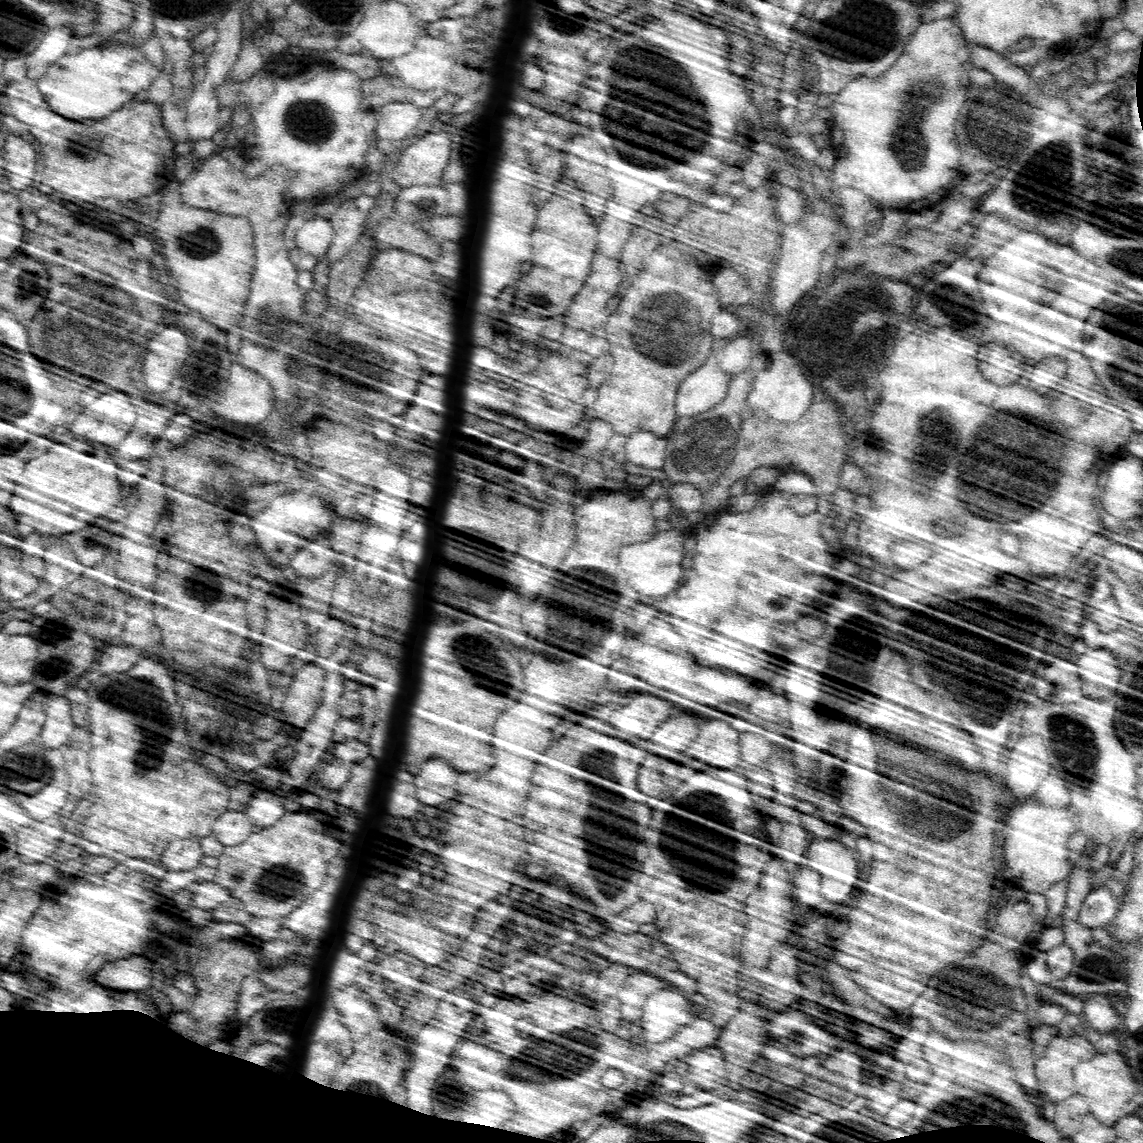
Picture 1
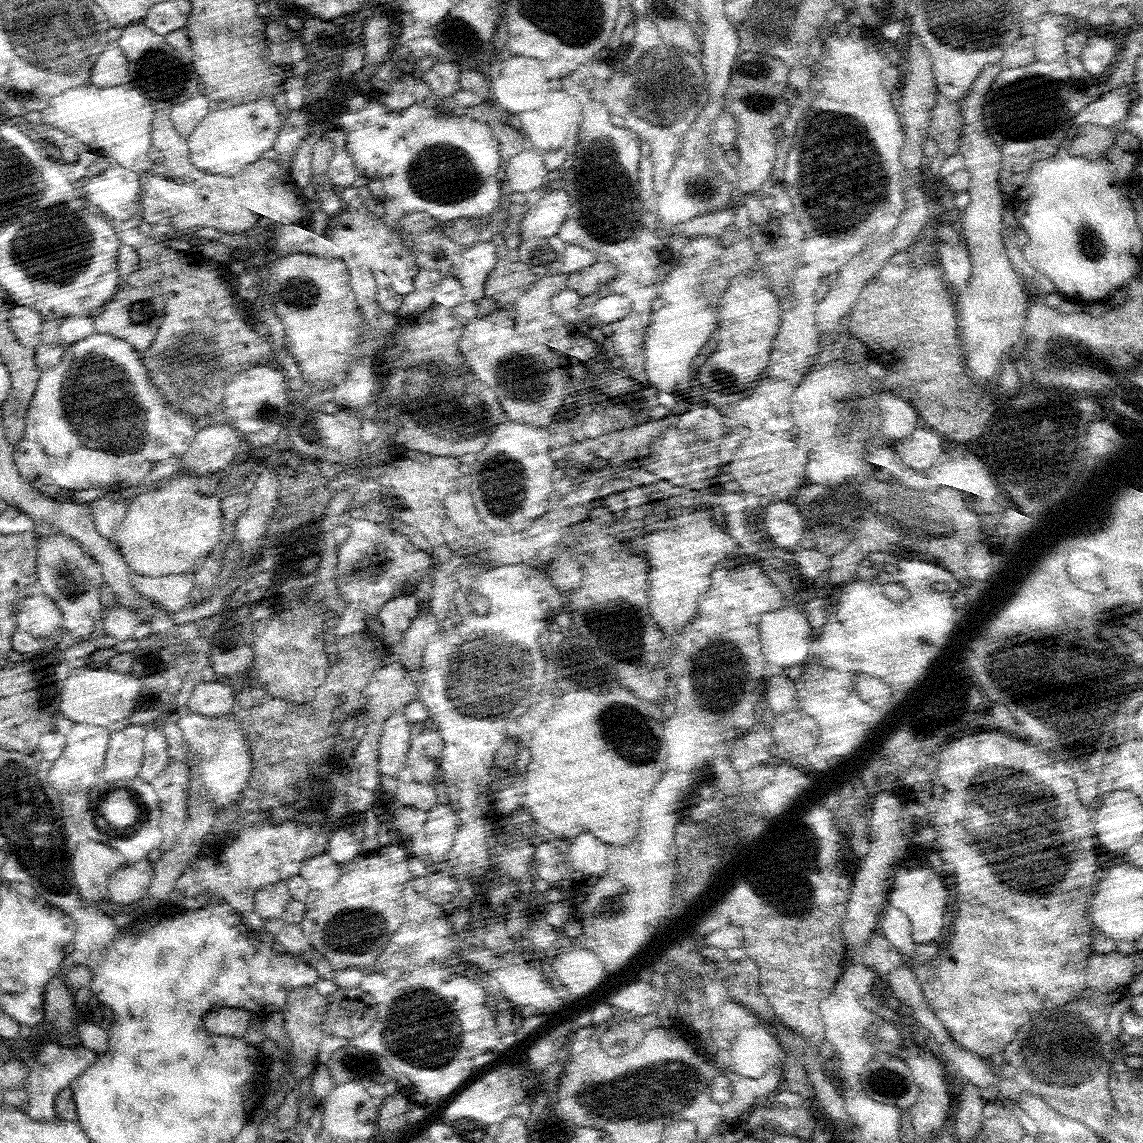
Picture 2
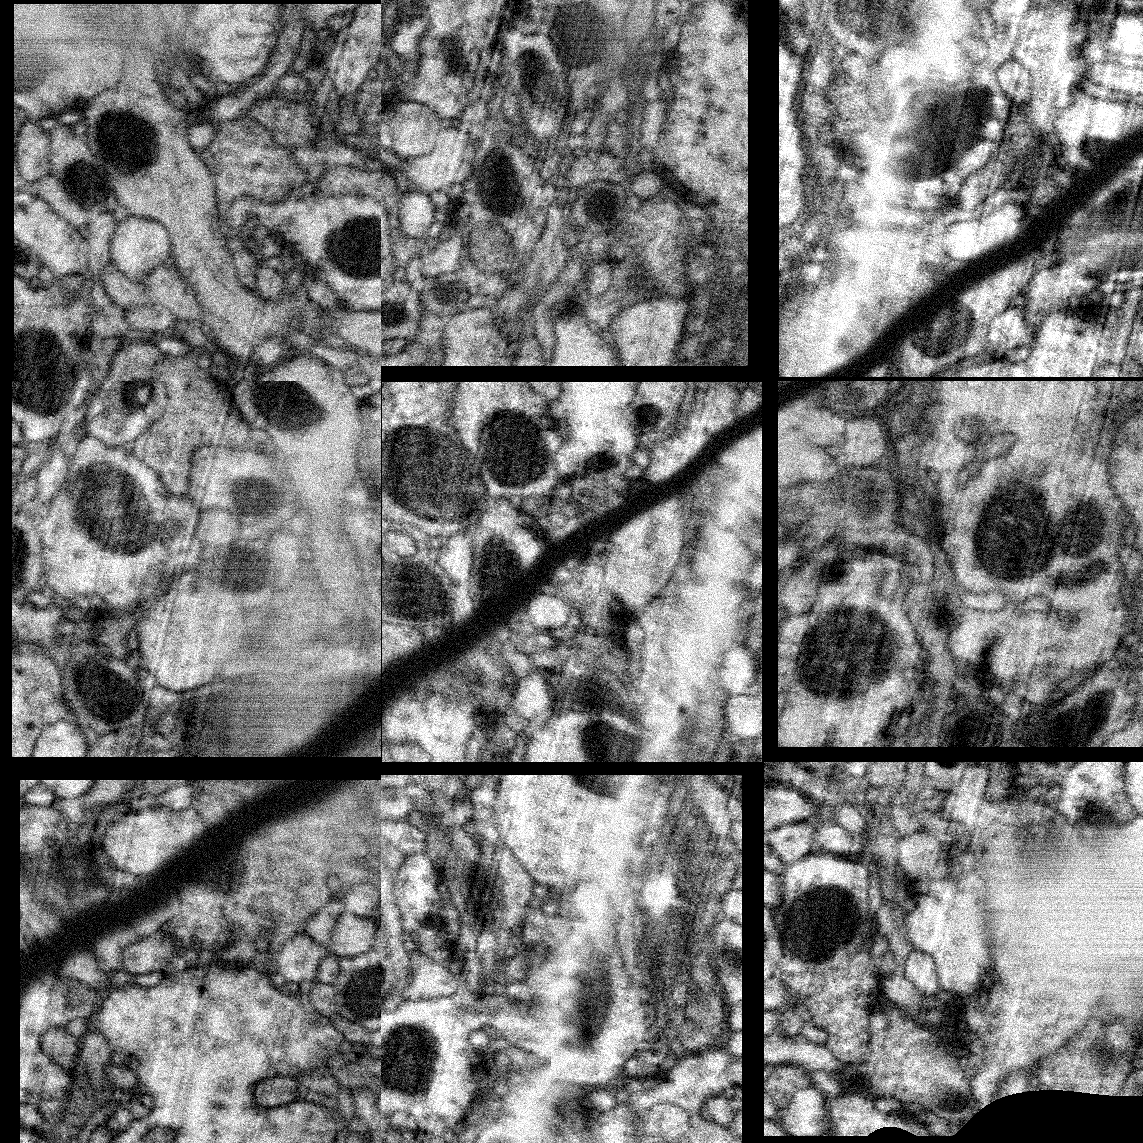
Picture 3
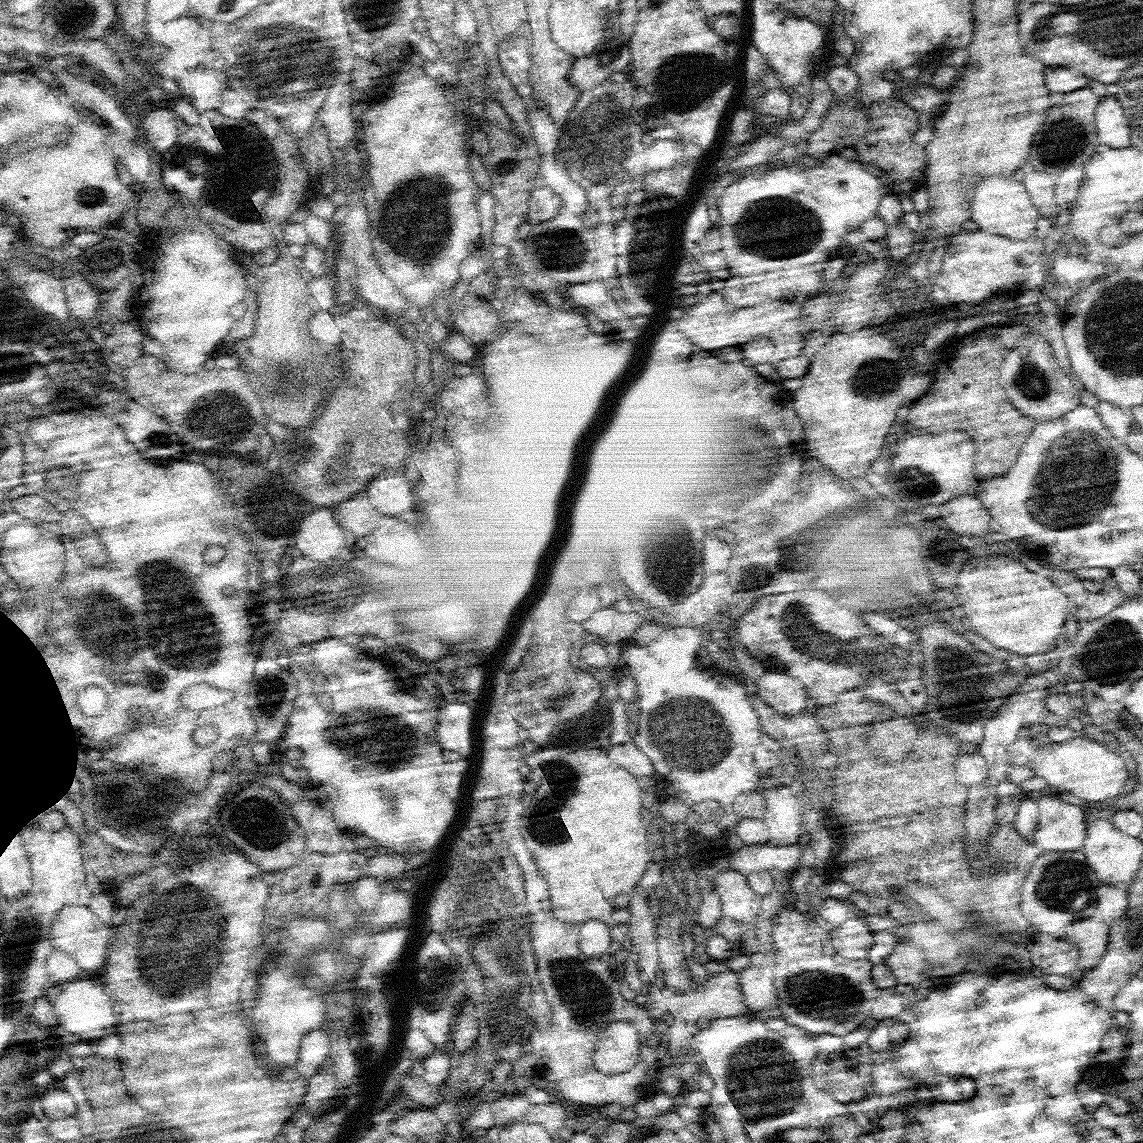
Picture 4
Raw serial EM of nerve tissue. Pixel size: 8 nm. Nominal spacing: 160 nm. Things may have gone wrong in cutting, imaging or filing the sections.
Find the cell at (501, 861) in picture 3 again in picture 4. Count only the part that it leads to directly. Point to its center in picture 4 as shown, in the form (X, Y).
(642, 934)

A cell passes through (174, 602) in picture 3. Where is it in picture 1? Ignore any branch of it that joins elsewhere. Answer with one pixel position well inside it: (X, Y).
(74, 483)

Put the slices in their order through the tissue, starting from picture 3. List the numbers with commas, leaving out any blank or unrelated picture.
3, 4, 2, 1

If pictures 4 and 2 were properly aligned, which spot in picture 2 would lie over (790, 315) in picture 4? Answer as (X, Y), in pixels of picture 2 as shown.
(425, 262)

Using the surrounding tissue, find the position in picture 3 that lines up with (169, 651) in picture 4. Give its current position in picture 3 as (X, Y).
(1029, 550)

